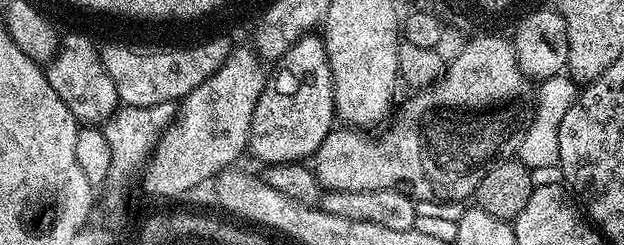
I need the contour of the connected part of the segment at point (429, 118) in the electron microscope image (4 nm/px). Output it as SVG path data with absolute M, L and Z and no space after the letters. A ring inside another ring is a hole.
M487 35L483 41L476 41L476 44L469 46L471 53L461 53L454 58L445 68L443 77L436 81L435 84L427 89L421 89L411 94L412 98L405 103L395 114L396 122L393 123L392 129L385 131L382 137L367 137L367 132L357 131L352 127L334 127L322 139L318 151L313 153L310 158L310 168L319 183L321 190L327 191L386 191L387 189L397 188L408 194L409 197L420 200L432 201L462 201L467 202L475 194L478 183L482 183L482 175L486 175L488 166L493 162L510 161L517 156L519 145L522 143L523 136L526 135L528 125L532 121L534 108L534 85L529 78L525 77L517 65L516 53L512 49L511 40L500 37Z

